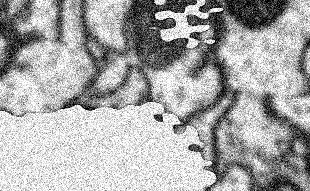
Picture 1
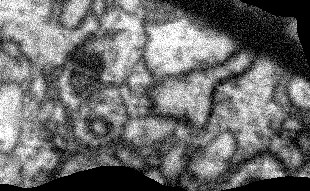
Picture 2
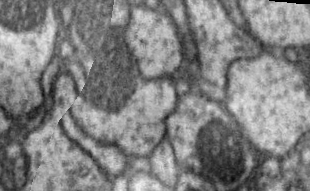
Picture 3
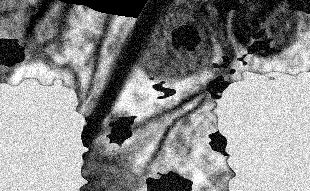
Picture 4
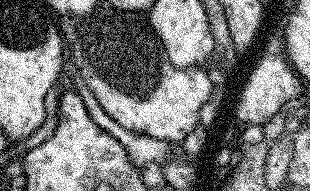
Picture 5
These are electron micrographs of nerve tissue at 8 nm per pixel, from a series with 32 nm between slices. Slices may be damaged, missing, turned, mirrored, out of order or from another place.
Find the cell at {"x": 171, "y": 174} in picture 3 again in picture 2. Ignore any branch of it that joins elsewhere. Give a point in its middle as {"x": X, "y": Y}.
{"x": 139, "y": 80}

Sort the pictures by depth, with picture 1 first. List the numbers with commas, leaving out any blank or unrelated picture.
1, 4, 2, 5, 3

